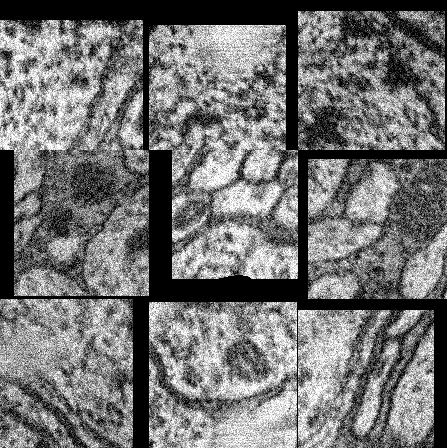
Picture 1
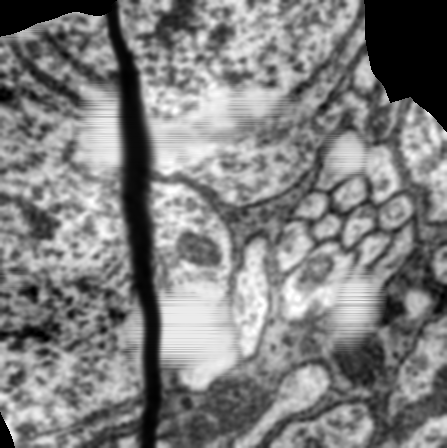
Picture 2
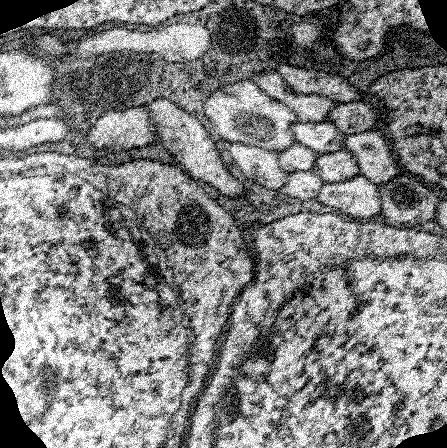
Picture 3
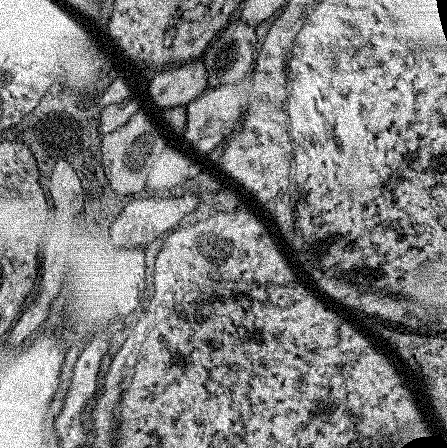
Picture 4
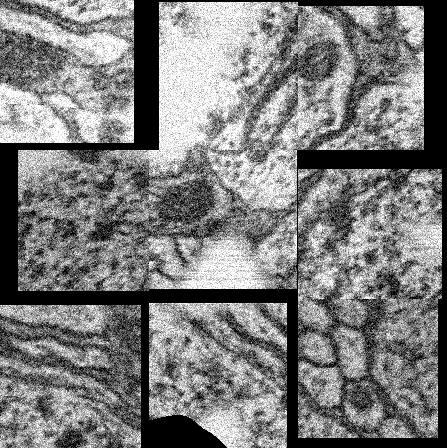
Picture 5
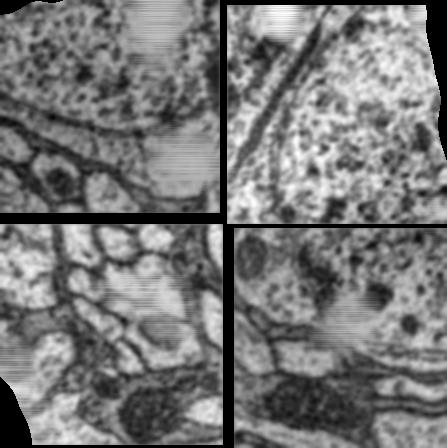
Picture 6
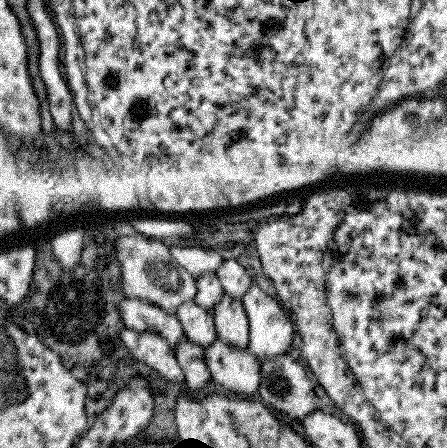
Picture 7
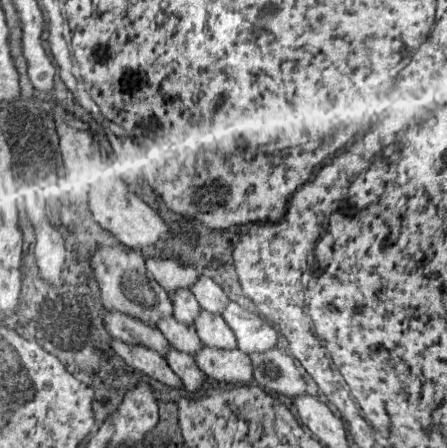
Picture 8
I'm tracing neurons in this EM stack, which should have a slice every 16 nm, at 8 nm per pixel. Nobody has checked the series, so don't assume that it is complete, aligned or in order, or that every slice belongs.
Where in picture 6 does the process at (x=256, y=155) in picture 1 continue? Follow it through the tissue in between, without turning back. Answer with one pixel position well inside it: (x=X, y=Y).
(x=116, y=242)

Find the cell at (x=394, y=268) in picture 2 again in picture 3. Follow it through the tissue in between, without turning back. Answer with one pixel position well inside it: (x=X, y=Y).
(x=302, y=81)

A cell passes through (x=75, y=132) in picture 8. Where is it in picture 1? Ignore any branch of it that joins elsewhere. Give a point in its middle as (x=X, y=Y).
(x=368, y=201)

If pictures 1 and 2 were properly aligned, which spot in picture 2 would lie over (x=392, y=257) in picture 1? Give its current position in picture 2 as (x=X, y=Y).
(x=278, y=358)

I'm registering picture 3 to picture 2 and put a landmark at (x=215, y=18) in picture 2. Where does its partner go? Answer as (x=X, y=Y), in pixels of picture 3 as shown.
(x=372, y=364)

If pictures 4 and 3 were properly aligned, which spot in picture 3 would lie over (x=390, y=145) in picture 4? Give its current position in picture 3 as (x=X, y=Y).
(x=366, y=368)

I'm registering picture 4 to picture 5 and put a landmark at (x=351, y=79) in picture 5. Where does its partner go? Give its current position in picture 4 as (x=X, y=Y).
(x=239, y=217)

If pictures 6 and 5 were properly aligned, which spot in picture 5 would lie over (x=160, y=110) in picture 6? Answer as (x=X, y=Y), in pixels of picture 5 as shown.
(x=406, y=186)

